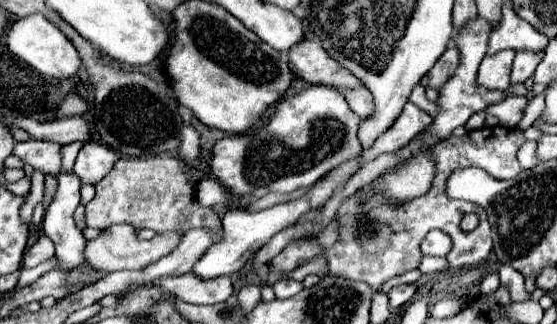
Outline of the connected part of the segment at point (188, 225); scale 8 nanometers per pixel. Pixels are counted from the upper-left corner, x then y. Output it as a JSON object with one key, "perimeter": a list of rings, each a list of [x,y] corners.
{"perimeter":[[[159,155],[149,159],[119,159],[105,179],[95,189],[97,195],[87,203],[87,227],[107,229],[115,223],[129,223],[137,229],[153,229],[155,233],[187,233],[195,227],[207,227],[213,235],[221,233],[221,219],[211,207],[195,203],[195,187],[203,179],[203,173],[195,167],[187,167],[181,159]]]}

